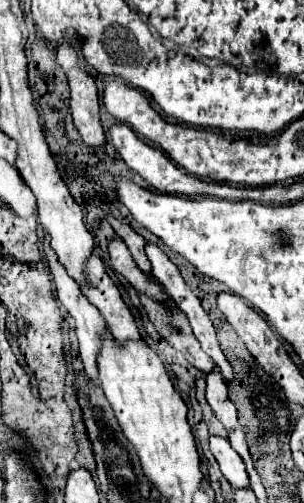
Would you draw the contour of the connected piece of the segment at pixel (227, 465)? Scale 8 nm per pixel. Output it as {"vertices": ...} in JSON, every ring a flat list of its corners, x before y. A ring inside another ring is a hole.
{"vertices":[[211,435,209,443,211,443,211,453,215,455,215,459,219,463,219,469,225,475,225,479,233,487,249,487,249,477,247,477,247,471,245,471,245,463,233,451,229,439,219,437,219,435]]}

